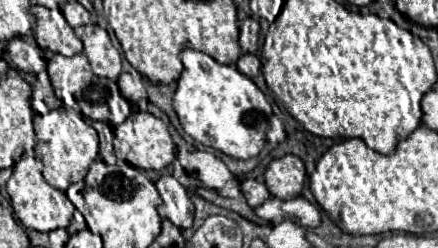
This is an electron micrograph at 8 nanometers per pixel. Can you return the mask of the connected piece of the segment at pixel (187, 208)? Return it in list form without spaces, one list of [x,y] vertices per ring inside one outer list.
[[[162,176],[156,182],[162,204],[158,206],[160,218],[168,218],[178,228],[190,228],[194,222],[194,204],[186,194],[186,188],[172,176]]]

